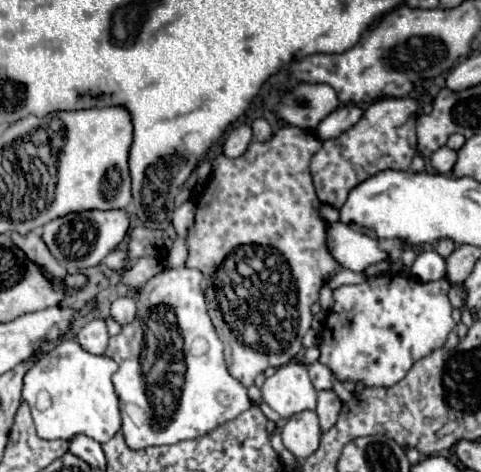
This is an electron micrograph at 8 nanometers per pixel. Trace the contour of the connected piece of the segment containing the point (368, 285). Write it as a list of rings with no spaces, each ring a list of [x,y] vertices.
[[[381,274],[367,278],[363,284],[341,286],[335,290],[335,306],[329,310],[325,328],[321,332],[321,358],[319,362],[329,366],[333,374],[343,380],[363,382],[365,386],[393,386],[399,382],[409,368],[431,354],[435,348],[441,348],[447,340],[447,334],[455,328],[451,318],[449,302],[449,280],[441,278],[437,282],[421,282],[409,274]]]

